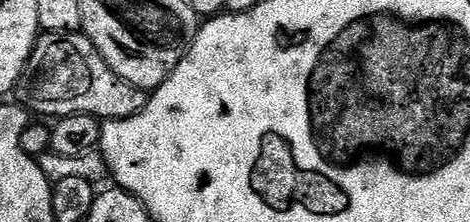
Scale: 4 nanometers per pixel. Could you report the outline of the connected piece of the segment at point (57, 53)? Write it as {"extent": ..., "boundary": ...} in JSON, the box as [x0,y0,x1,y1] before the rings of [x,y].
{"extent":[24,33,147,121],"boundary":[[[84,33],[38,38],[29,59],[27,83],[28,79],[24,102],[34,116],[94,115],[102,121],[114,121],[138,115],[147,102],[146,92],[122,83]]]}

